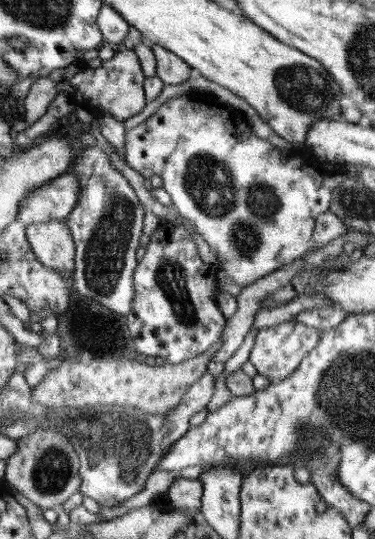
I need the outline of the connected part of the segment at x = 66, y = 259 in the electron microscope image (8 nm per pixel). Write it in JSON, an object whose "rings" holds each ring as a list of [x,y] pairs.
{"rings":[[[50,219],[48,223],[32,223],[25,227],[25,236],[37,260],[58,271],[64,279],[73,278],[75,244],[65,221]]]}

